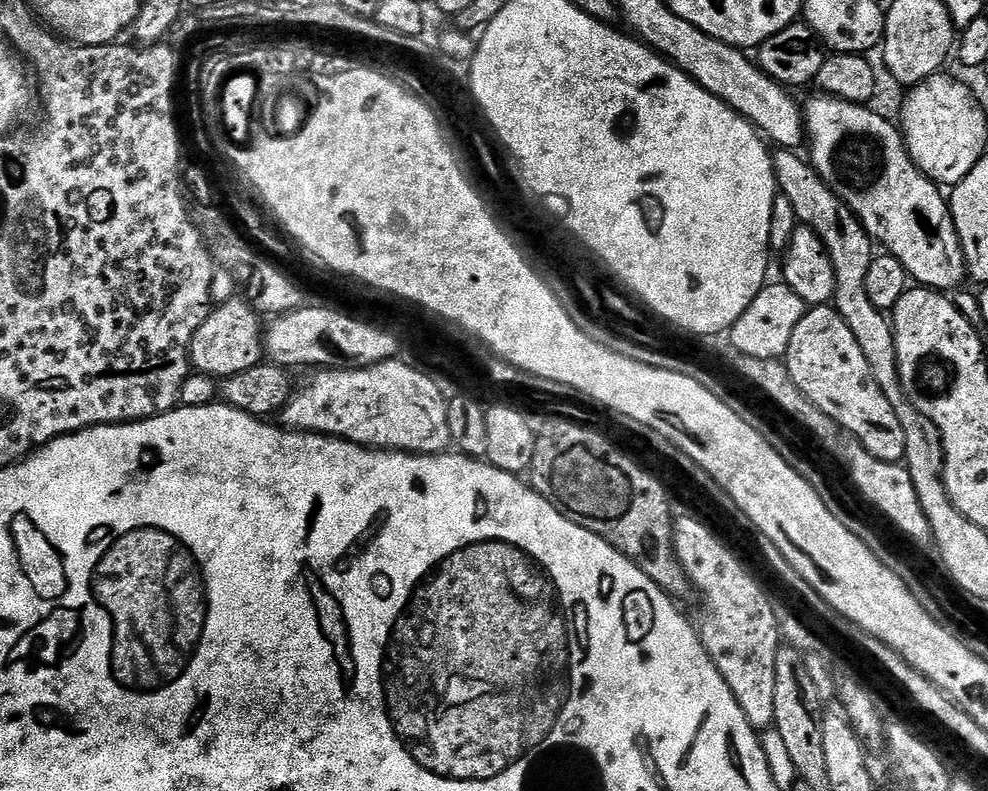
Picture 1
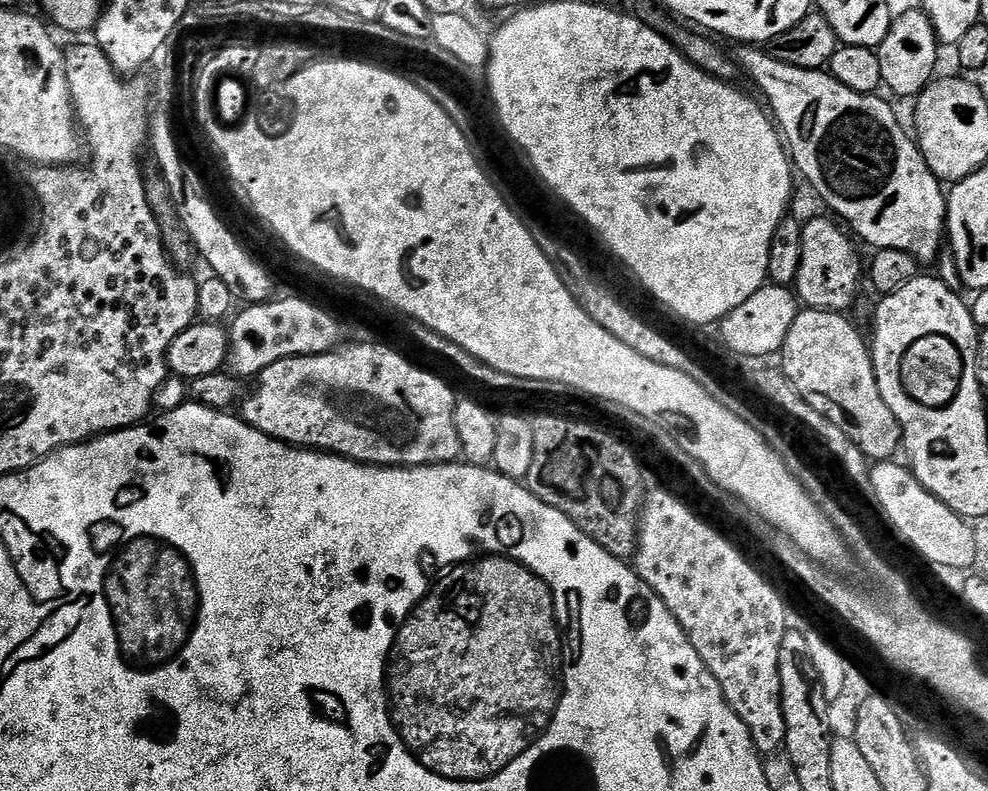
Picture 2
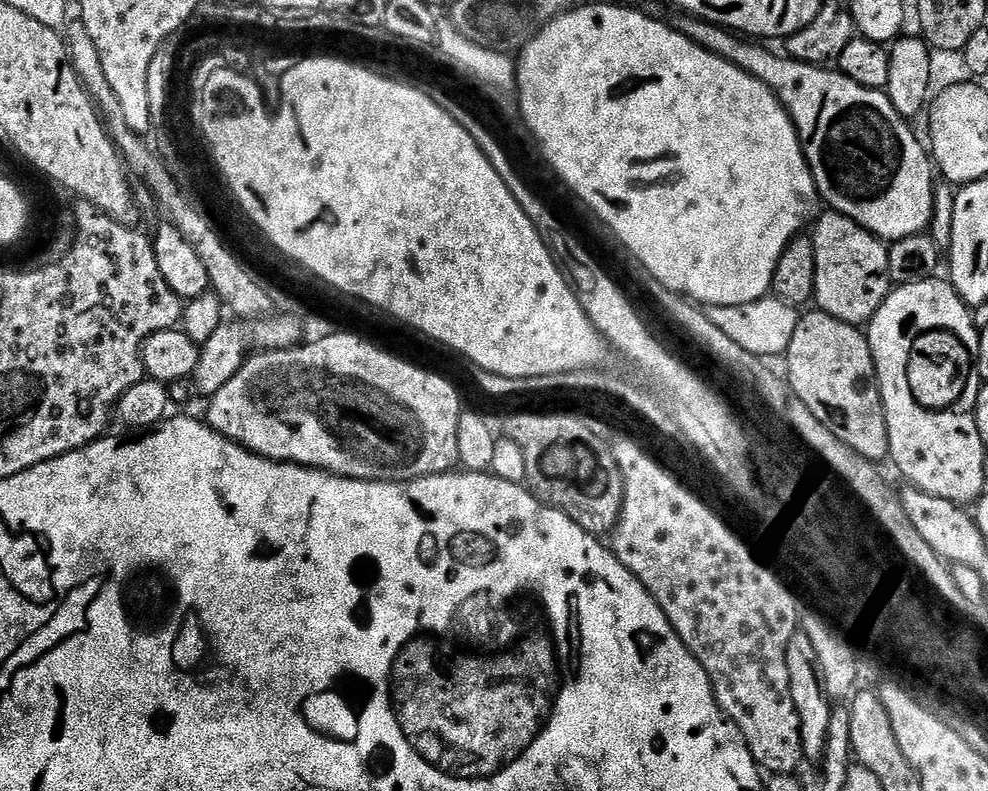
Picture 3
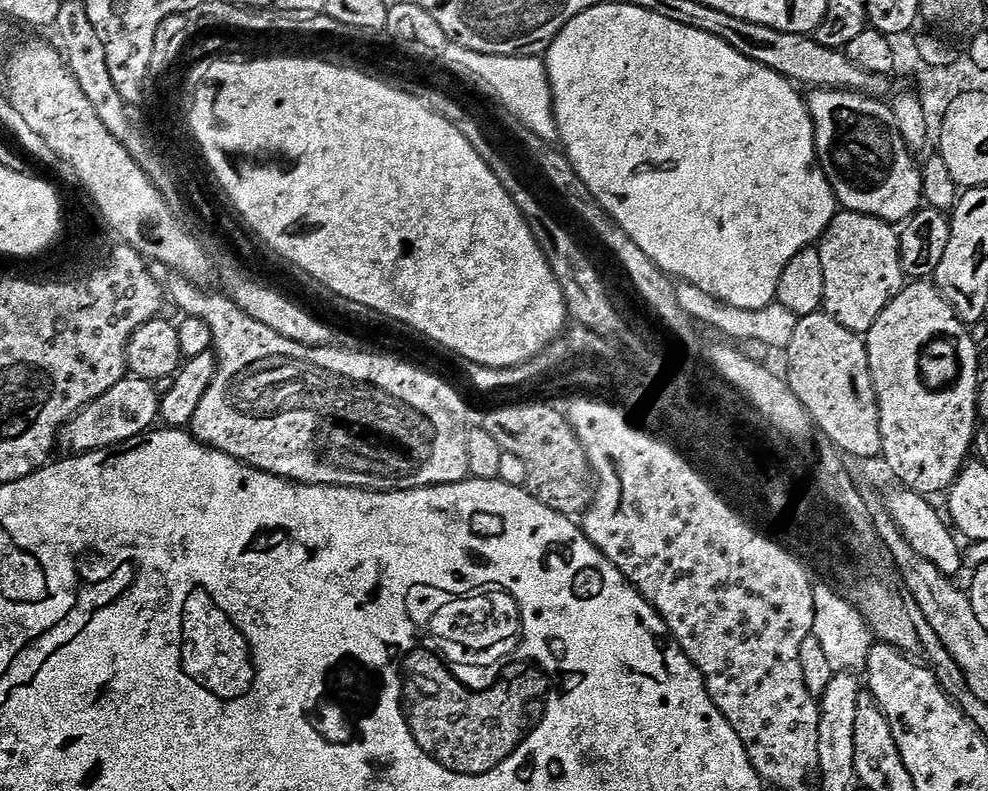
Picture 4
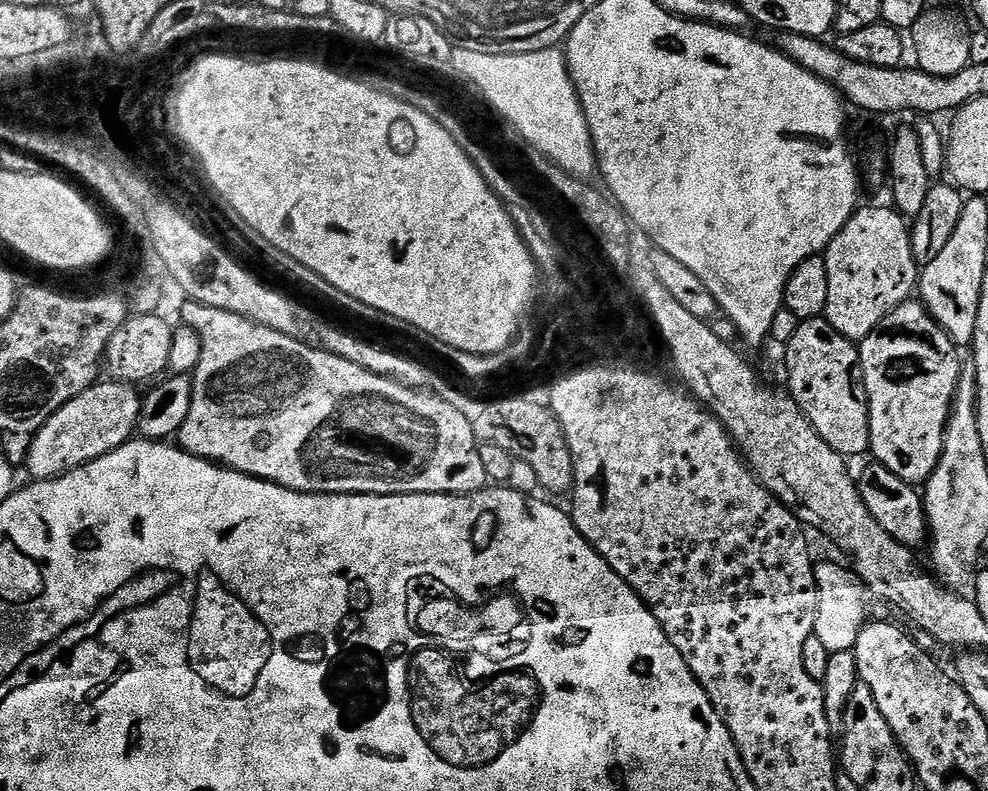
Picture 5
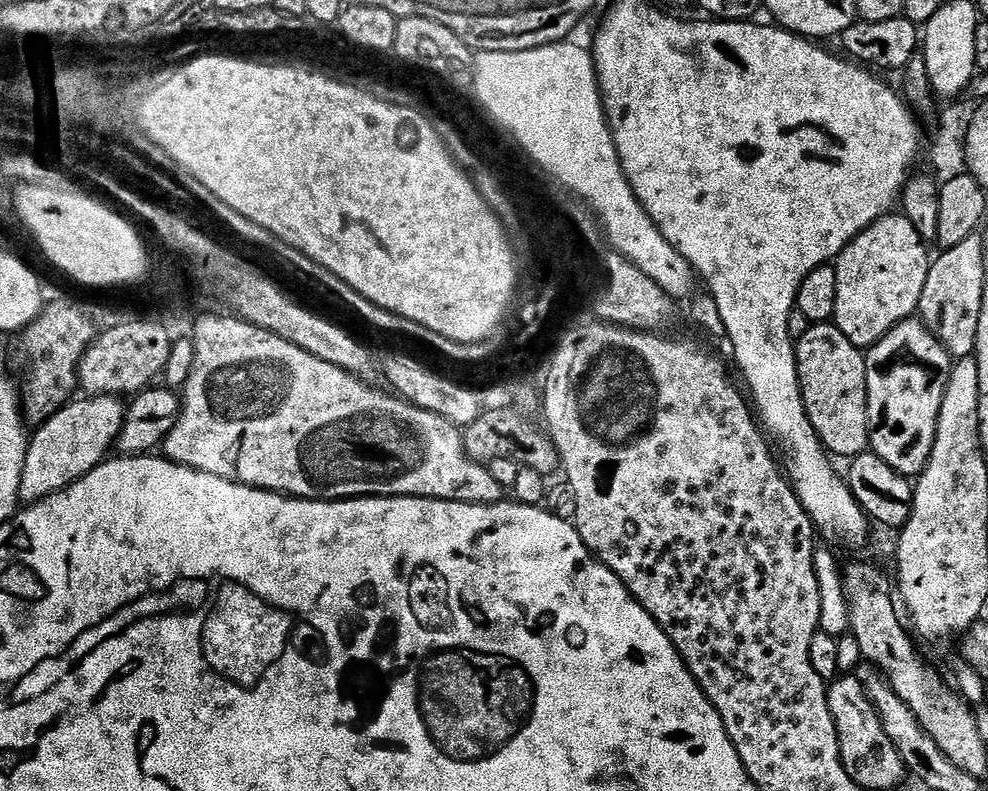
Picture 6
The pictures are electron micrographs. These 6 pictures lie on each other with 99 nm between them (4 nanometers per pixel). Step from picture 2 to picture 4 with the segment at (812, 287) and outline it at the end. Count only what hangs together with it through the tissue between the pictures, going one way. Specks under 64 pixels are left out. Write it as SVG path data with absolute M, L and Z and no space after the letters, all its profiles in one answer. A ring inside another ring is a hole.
M840 210L820 237L818 247L826 285L823 311L846 330L867 334L878 314L906 286L899 231L885 220Z

